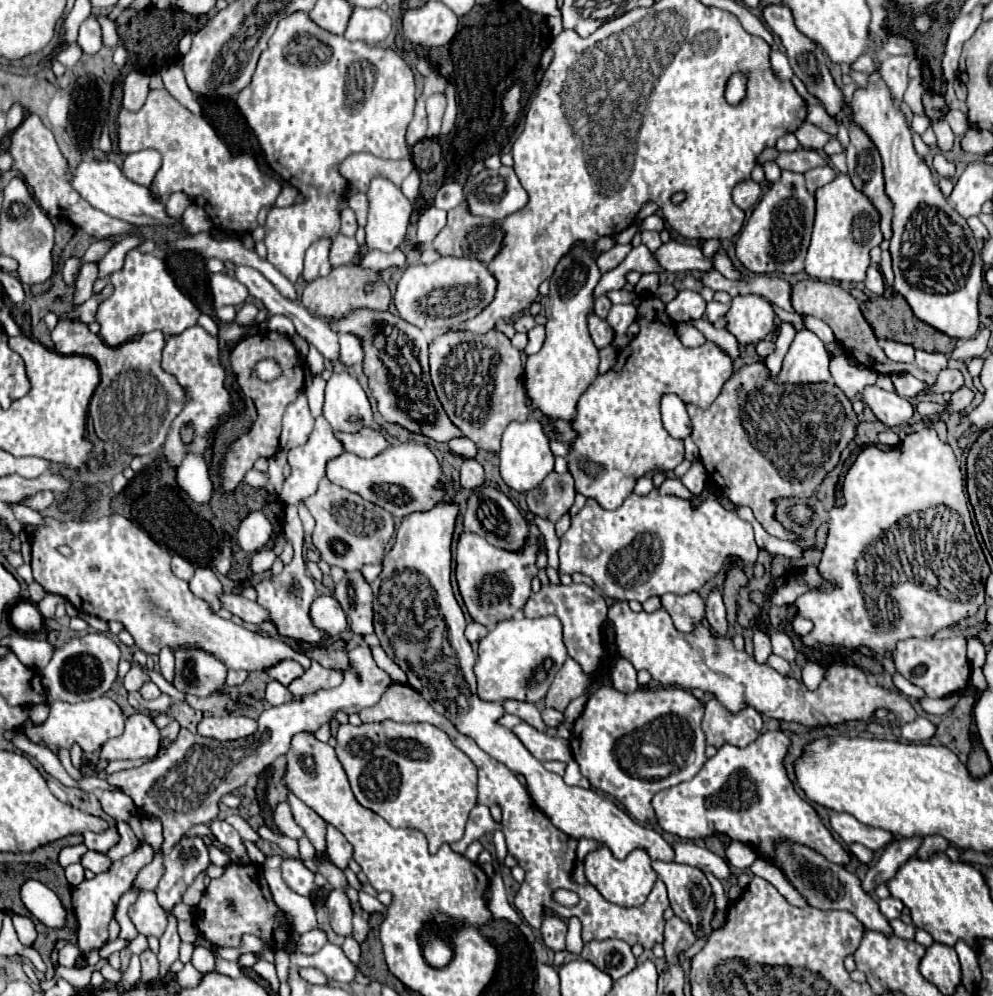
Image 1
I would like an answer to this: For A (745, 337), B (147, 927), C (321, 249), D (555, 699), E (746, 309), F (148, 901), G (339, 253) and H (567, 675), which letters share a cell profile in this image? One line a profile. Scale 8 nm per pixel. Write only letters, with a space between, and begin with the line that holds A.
A E
B F
C
D H
G

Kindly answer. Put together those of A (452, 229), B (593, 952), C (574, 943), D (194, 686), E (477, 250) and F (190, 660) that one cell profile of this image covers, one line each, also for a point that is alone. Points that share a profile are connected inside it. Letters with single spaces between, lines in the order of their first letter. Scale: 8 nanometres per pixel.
A E
B
C
D F

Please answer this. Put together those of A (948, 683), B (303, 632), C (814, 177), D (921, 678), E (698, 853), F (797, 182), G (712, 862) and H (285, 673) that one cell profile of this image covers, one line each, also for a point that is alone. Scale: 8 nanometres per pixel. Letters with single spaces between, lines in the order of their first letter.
A D
B
C
E G
F
H

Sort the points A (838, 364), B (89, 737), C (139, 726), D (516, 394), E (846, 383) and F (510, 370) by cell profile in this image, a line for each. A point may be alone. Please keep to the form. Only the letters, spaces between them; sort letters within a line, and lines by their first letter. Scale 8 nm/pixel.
A E
B
C
D F

